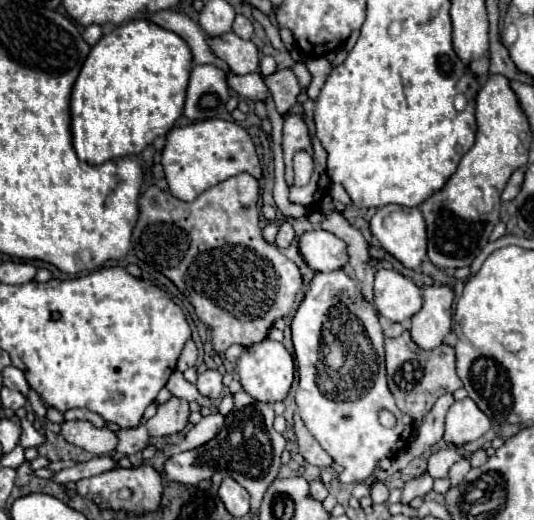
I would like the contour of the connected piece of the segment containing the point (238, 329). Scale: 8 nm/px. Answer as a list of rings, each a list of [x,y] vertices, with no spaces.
[[[238,174],[200,194],[194,202],[182,202],[168,190],[150,186],[140,196],[140,218],[134,228],[134,252],[148,266],[162,272],[184,292],[200,322],[212,332],[212,348],[224,354],[232,344],[252,346],[262,342],[278,318],[290,314],[296,294],[302,288],[300,268],[288,260],[274,244],[268,244],[258,226],[260,186],[250,174]]]

